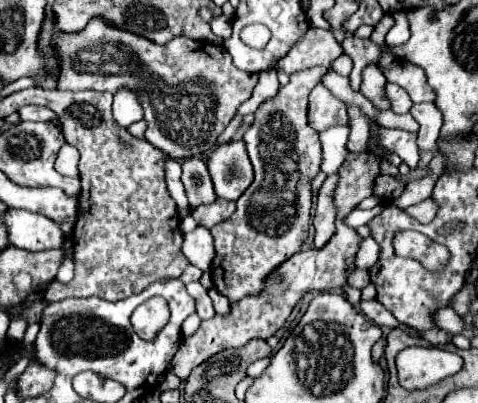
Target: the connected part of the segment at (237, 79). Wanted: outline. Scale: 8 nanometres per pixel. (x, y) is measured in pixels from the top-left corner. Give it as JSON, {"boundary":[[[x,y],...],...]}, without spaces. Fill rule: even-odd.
{"boundary":[[[103,16],[91,18],[91,22],[79,32],[55,34],[51,38],[51,46],[55,48],[59,60],[57,86],[55,86],[57,90],[71,90],[71,92],[97,90],[111,94],[117,94],[119,90],[135,92],[137,100],[145,110],[145,122],[147,122],[145,140],[157,146],[171,160],[189,160],[207,154],[215,146],[217,136],[233,120],[237,106],[251,98],[253,88],[259,80],[259,74],[243,72],[237,66],[233,66],[229,52],[223,46],[209,42],[195,42],[183,36],[173,38],[165,46],[159,46],[139,34],[113,26]]]}

